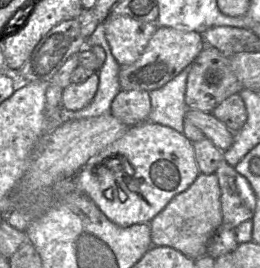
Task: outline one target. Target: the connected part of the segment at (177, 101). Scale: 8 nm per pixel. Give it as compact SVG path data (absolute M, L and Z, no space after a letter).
M191 65L164 86L149 91L151 110L148 121L183 133L185 113L188 109L185 103L185 92L190 70Z

